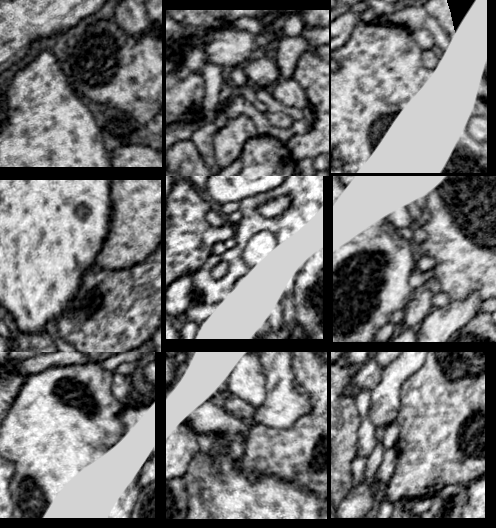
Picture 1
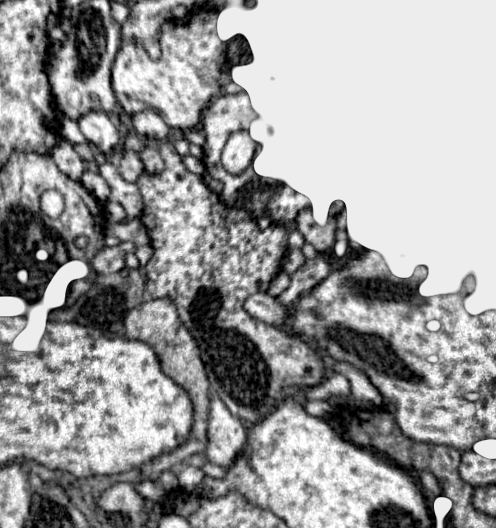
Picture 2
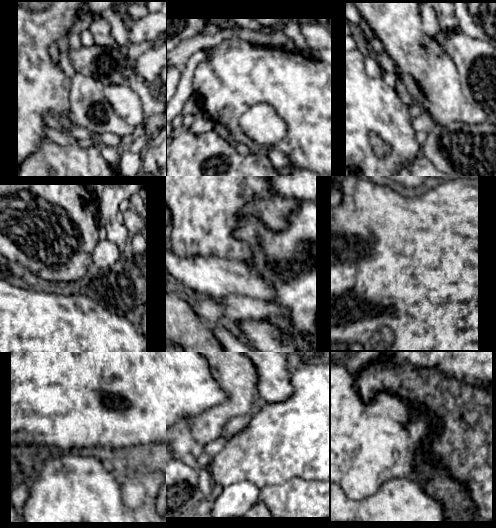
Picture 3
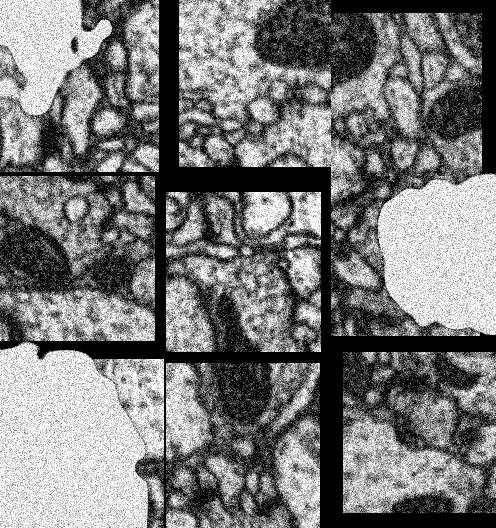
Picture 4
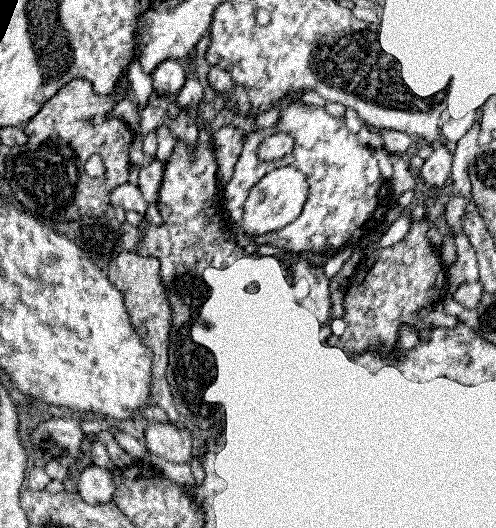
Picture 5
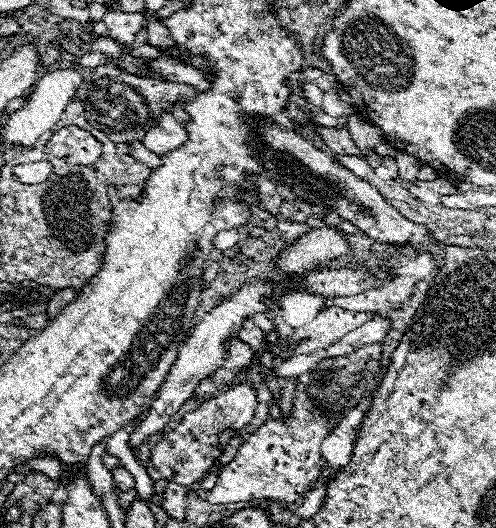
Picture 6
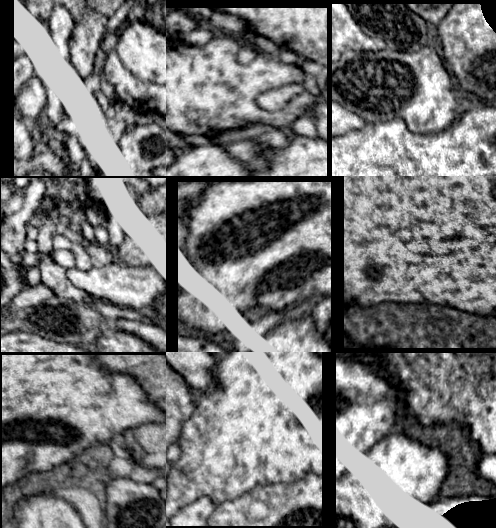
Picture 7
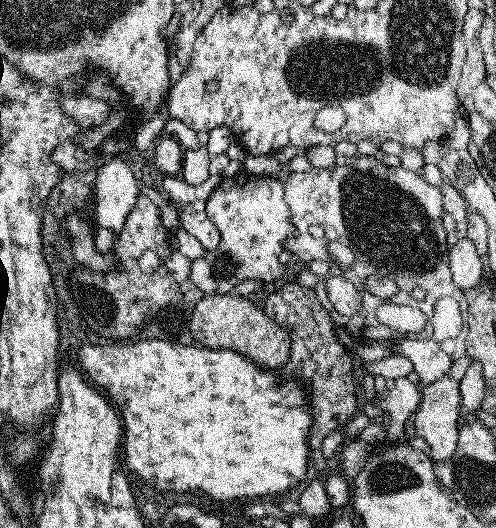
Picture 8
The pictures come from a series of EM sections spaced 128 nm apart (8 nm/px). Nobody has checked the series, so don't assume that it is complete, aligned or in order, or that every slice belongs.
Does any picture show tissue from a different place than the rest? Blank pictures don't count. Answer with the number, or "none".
6

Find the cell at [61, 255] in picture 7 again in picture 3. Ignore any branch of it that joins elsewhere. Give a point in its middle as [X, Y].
[133, 223]

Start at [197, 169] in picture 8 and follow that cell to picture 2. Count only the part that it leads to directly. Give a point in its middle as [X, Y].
[152, 125]

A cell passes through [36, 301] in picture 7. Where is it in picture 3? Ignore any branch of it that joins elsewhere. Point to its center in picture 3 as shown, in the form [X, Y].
[106, 253]

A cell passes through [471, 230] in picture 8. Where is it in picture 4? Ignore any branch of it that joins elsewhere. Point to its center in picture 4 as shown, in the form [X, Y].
[403, 154]

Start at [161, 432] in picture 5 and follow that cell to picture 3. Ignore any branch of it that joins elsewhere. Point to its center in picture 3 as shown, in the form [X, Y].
[275, 386]

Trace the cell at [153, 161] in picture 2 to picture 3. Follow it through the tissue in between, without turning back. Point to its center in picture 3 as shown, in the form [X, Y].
[159, 155]

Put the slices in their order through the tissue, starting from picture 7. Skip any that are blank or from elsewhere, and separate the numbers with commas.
7, 3, 2, 5, 4, 1, 8

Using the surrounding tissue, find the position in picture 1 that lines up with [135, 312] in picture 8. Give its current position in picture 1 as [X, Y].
[107, 99]

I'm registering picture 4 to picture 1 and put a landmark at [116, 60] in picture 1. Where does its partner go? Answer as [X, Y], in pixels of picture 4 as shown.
[49, 248]

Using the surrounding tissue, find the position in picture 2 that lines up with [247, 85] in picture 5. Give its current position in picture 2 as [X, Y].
[183, 126]

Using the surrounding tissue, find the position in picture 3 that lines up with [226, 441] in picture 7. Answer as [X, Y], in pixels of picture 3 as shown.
[267, 436]

